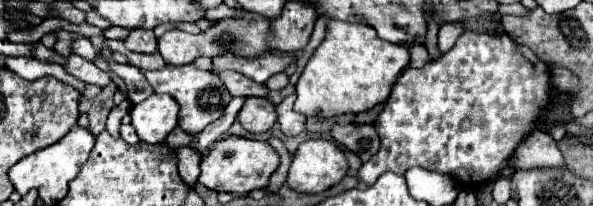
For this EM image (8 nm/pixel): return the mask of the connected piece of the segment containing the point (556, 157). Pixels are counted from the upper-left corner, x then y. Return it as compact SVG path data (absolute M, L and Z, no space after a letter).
M531 132L517 146L513 154L513 162L517 168L541 168L541 166L565 166L565 160L555 144L555 140L547 132Z

